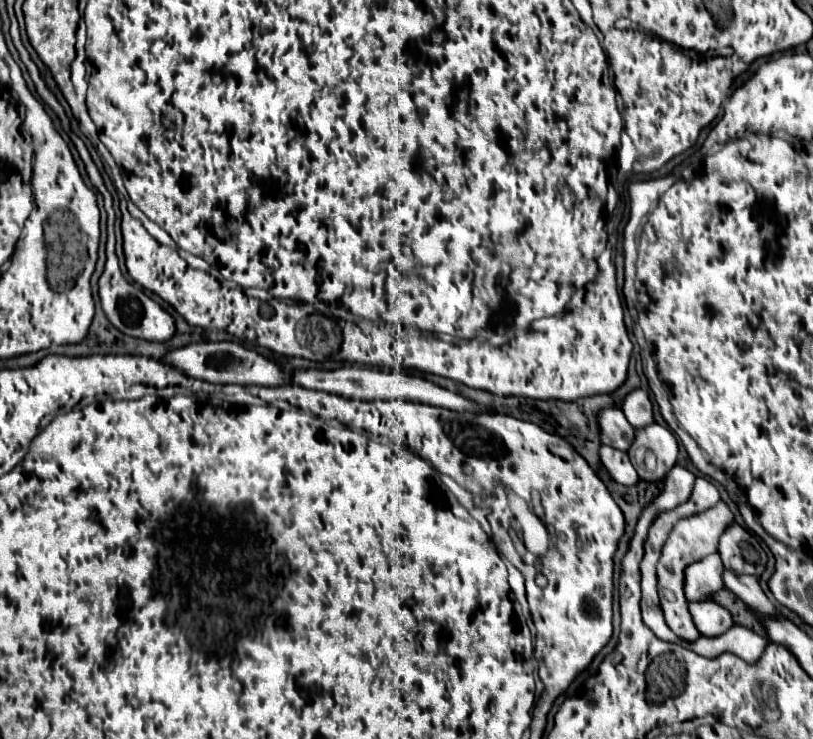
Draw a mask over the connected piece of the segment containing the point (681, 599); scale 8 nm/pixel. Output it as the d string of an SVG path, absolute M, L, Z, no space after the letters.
M721 503L721 505L715 505L713 509L707 509L703 513L697 513L693 517L683 519L669 533L669 539L667 539L665 549L663 549L663 557L661 557L661 561L657 565L659 585L661 585L661 609L665 609L665 619L669 621L669 627L681 639L695 641L697 637L701 637L701 633L697 631L697 627L693 623L693 617L689 613L689 601L687 601L685 591L683 591L683 585L685 585L685 567L691 565L691 563L695 563L695 561L701 561L703 557L707 557L711 553L717 553L717 545L719 545L721 535L733 523L735 523L733 511L727 507L727 503Z

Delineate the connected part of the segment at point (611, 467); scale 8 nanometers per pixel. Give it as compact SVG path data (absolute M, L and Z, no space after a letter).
M603 445L601 447L601 463L605 465L605 469L611 473L611 477L621 483L621 485L637 485L641 479L635 471L635 467L631 465L631 459L625 451L619 451L619 449L613 449L613 447L607 447Z

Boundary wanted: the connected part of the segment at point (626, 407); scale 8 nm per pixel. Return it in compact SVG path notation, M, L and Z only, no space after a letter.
M635 389L631 391L625 401L623 401L623 413L627 417L627 421L635 427L635 429L643 429L645 425L655 423L653 419L653 405L649 399L649 393L645 389Z

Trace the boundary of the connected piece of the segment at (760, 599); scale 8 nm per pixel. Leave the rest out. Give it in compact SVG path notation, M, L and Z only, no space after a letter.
M725 571L725 587L731 589L737 597L741 597L751 609L759 611L765 617L777 617L777 609L773 601L765 595L765 591L759 585L759 579L749 575L735 575Z

